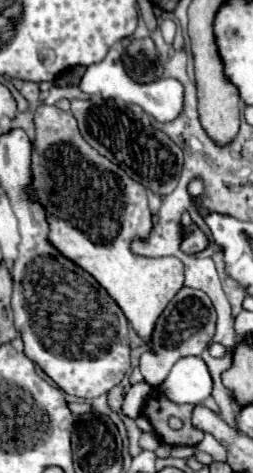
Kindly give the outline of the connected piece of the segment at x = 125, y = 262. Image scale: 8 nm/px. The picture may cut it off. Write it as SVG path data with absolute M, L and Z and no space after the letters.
M41 104L35 110L35 128L37 136L33 142L31 156L31 200L39 200L43 208L47 208L47 224L49 224L49 240L67 256L71 262L89 272L119 304L135 332L149 344L153 326L161 316L163 308L171 302L171 298L183 288L183 264L177 258L143 258L135 256L129 250L129 244L121 238L123 224L143 224L151 226L151 210L147 204L147 190L129 178L117 164L109 162L105 156L97 154L79 134L77 122L71 112L63 112L55 106Z

